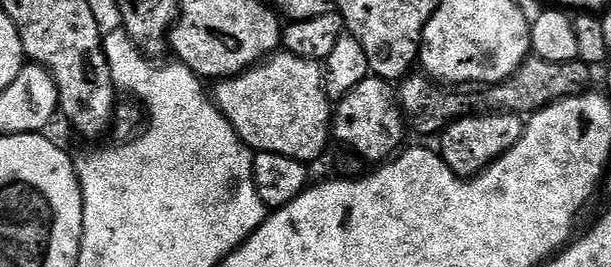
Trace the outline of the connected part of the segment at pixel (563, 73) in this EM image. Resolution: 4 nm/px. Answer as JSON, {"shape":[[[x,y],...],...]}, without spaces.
{"shape":[[[536,57],[526,59],[525,64],[513,76],[506,79],[504,83],[489,85],[484,89],[446,89],[444,86],[435,85],[433,80],[424,73],[410,73],[400,80],[399,106],[402,115],[405,116],[406,124],[412,130],[414,127],[421,135],[437,137],[455,121],[471,119],[474,115],[499,115],[504,113],[532,117],[551,103],[558,103],[561,99],[572,99],[573,96],[582,94],[588,88],[585,86],[589,83],[589,74],[591,74],[590,68],[580,61],[575,63],[552,63]]]}

